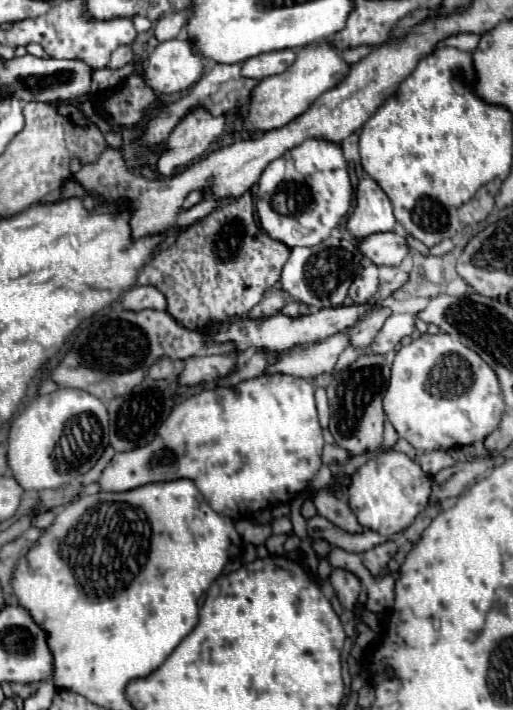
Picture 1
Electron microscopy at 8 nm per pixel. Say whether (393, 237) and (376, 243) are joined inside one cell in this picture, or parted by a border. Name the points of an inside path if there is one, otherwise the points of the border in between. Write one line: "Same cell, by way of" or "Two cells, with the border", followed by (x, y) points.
Same cell, by way of (384, 239)

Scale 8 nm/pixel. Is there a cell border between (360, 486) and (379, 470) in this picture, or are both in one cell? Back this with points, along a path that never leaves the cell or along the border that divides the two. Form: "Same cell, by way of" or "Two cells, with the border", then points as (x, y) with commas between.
Same cell, by way of (378, 483)

